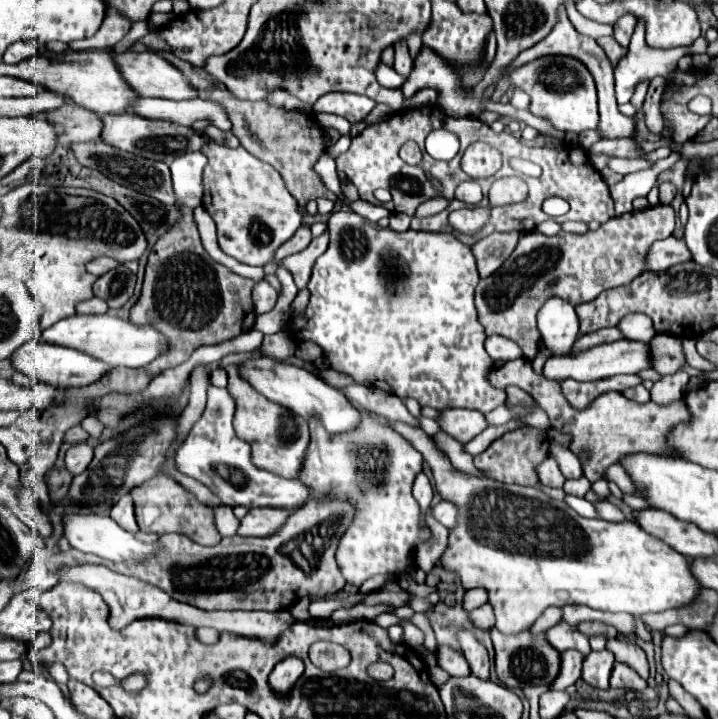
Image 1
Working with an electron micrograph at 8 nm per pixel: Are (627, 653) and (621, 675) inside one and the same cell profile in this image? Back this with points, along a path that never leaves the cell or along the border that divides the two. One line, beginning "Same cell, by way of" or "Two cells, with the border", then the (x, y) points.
Two cells, with the border (615, 661), (631, 666), (647, 681)

